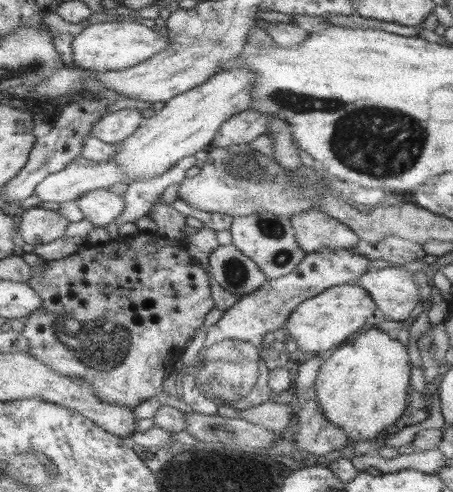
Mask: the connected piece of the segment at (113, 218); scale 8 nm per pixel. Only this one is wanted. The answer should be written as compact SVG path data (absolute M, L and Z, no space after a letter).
M109 189L93 190L78 200L80 208L86 213L86 218L97 226L108 226L118 222L123 212L126 212L125 196L111 192Z

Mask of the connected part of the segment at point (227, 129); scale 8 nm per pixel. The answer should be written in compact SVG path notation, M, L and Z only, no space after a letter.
M252 110L233 114L220 126L220 130L213 138L212 146L229 147L250 143L259 136L268 134L267 121L268 118L264 115Z

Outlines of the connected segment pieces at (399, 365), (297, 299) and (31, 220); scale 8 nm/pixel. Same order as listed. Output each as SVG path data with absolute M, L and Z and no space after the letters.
M373 326L358 335L353 342L343 343L326 358L320 367L315 393L324 414L332 424L342 429L350 440L374 440L402 416L408 404L407 388L410 382L410 361L407 348L392 333L386 333Z
M322 248L313 253L307 253L304 260L287 274L277 279L267 281L256 291L238 298L224 315L207 329L204 350L220 342L220 340L242 340L250 342L260 351L265 334L285 328L292 311L308 298L324 292L327 288L340 285L358 285L360 277L369 270L370 259L359 252L346 248Z
M32 207L23 214L19 232L30 245L50 244L67 235L70 221L59 211Z

